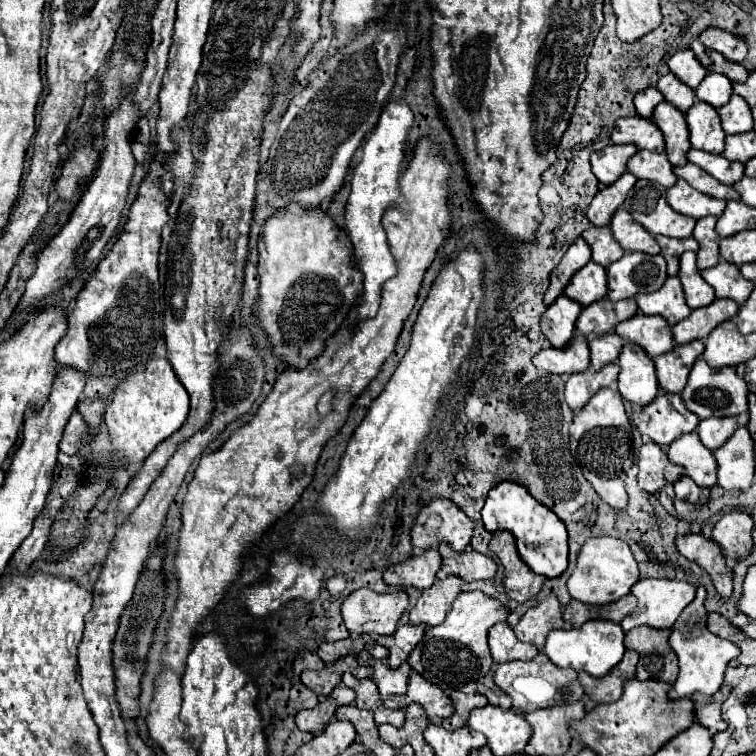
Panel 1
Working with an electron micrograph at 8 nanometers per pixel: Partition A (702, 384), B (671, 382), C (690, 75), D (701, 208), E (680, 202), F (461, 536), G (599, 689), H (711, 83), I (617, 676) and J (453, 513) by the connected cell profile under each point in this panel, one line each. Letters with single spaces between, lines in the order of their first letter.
A
B
C
D E
F J
G I
H

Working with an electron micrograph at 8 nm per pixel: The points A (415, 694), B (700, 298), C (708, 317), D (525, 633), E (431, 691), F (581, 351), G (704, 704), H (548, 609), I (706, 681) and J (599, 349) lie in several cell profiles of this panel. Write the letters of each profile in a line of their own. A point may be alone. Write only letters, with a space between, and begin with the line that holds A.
A E
B
C
D H
F
G
I
J

